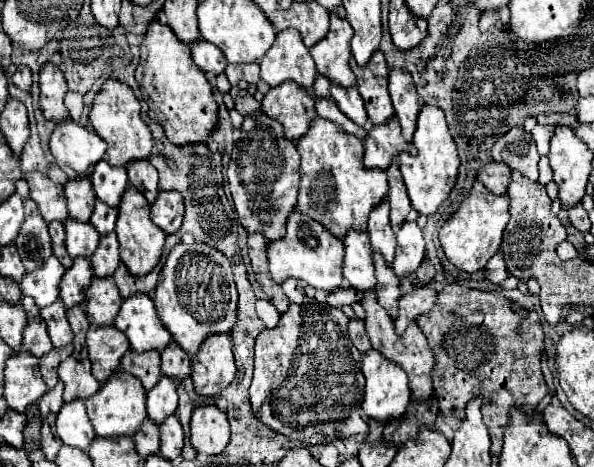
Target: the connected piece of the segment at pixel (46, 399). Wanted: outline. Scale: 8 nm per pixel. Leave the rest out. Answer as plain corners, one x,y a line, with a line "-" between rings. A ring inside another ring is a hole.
58,380
58,384
50,390
50,392
46,392
40,400
38,400
38,408
40,408
40,414
46,418
50,412
58,412
60,408
62,408
62,390
64,390
64,382
62,380

